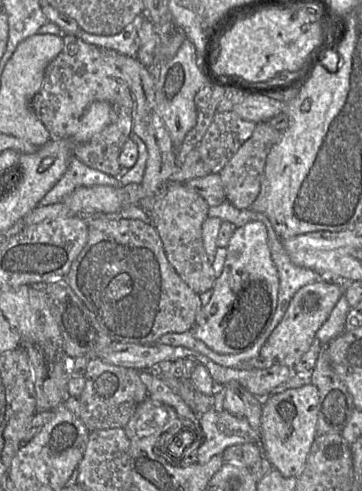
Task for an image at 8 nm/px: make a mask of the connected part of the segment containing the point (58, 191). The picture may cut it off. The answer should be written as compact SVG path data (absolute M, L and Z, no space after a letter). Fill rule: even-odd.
M71 156L68 168L55 186L40 201L39 206L62 202L63 199L78 187L107 185L120 188L119 177L114 177L85 165L77 157Z

